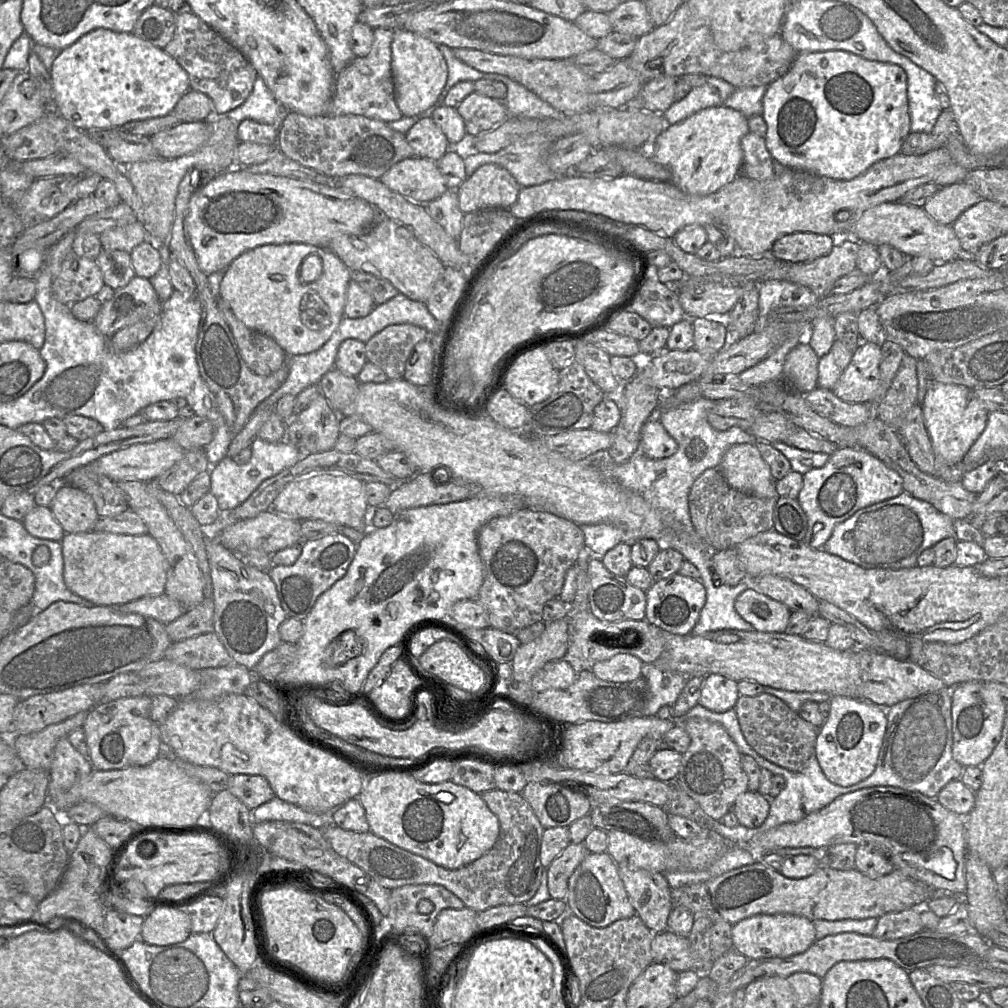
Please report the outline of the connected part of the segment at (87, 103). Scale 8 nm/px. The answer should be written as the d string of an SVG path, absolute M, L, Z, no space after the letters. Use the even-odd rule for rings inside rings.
M95 29L82 36L75 43L60 51L59 55L53 62L50 70L52 79L52 88L54 95L54 110L58 112L71 125L82 132L92 130L104 130L111 127L120 127L133 121L142 121L151 118L163 117L173 112L174 107L180 98L190 89L189 78L186 71L178 62L168 55L164 49L151 45L137 37L134 33L114 32L108 29Z

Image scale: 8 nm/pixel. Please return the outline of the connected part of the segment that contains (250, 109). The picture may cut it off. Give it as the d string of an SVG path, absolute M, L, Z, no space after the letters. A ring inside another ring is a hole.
M257 75L248 98L239 107L221 117L228 117L237 123L250 119L278 127L285 118L285 112L265 85L262 77Z

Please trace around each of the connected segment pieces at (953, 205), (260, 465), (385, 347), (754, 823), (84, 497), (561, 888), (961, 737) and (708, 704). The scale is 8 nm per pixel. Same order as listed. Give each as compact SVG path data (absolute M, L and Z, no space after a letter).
M959 182L939 188L922 208L935 222L952 225L964 211L981 200L981 196L972 187Z
M257 437L251 443L250 448L252 454L246 464L238 465L233 458L225 456L210 469L211 485L209 492L216 497L221 513L230 511L242 504L264 480L277 475L303 458L302 453L286 440L279 443L268 443Z
M412 324L390 325L365 343L367 362L380 367L390 381L402 379L411 351L429 335Z
M758 791L740 794L732 807L740 825L747 828L760 827L769 815L770 799Z
M66 484L57 486L49 509L65 533L91 532L99 519L92 497Z
M570 843L548 867L548 891L553 899L565 900L568 881L589 853L584 843Z
M968 681L951 688L952 756L963 767L981 766L999 742L1007 707L1001 702L997 691L984 689L981 682Z
M709 674L704 678L699 704L718 713L736 706L740 694L735 680L720 674Z

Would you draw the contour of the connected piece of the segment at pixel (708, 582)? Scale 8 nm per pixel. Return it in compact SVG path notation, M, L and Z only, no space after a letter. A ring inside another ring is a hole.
M699 563L695 566L700 572L700 581L706 589L706 603L699 619L691 631L692 635L702 635L719 630L753 631L753 627L735 610L737 597L748 589L745 581L736 586L719 584L711 565L707 568Z

